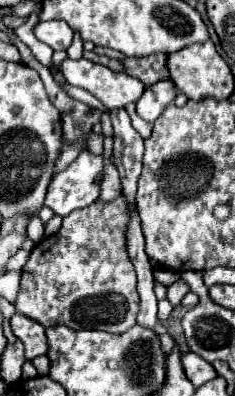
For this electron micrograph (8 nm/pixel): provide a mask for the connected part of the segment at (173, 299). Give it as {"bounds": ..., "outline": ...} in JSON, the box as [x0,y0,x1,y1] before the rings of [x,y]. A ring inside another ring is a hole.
{"bounds":[169,280,189,308],"outline":[[[183,280],[175,282],[173,286],[169,286],[169,302],[173,304],[173,308],[179,308],[181,298],[183,298],[187,292],[189,292],[189,286],[187,286]]]}

